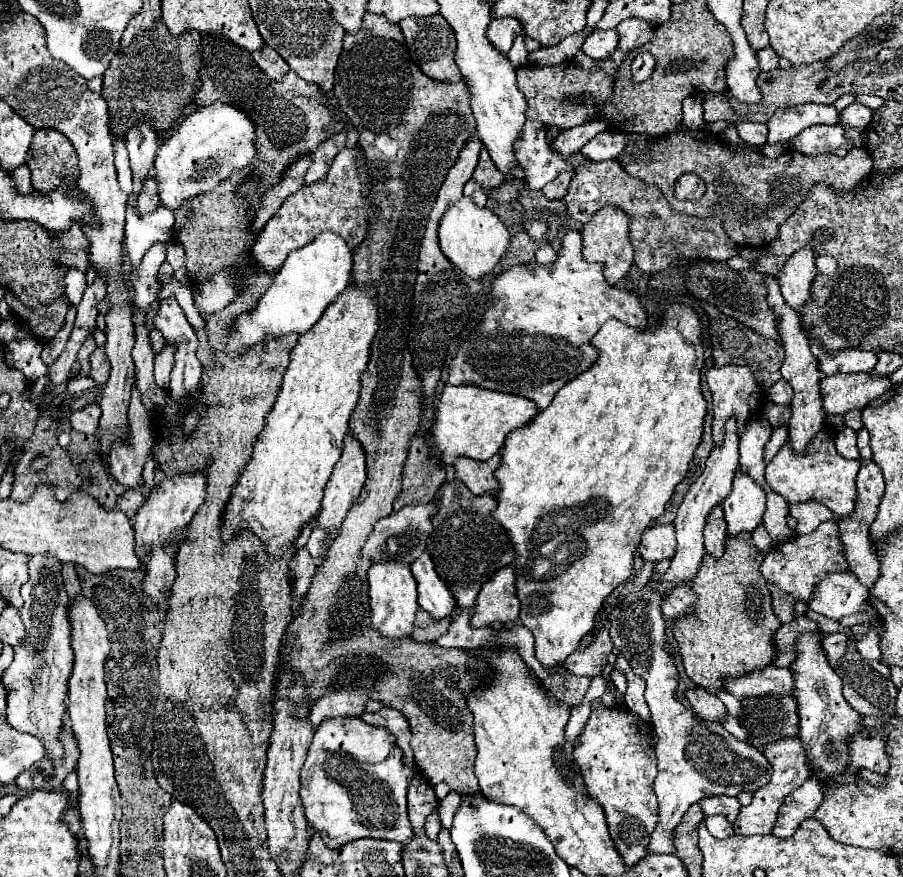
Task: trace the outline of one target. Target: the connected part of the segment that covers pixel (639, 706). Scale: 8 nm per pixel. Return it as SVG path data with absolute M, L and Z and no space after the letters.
M628 671L628 689L626 689L626 695L624 695L624 701L626 701L626 707L640 719L644 719L648 725L650 725L650 709L644 701L644 689L646 689L646 683L634 675L632 671Z

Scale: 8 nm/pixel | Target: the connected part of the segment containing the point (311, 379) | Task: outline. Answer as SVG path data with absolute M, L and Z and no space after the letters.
M350 283L348 289L344 289L344 293L340 293L340 297L336 297L336 301L332 305L328 305L328 309L324 311L324 317L320 317L320 321L304 335L300 335L296 347L292 349L290 353L290 365L286 369L286 375L284 375L284 381L282 381L282 389L276 397L276 405L274 409L268 413L266 417L266 427L264 431L260 433L260 437L256 439L254 443L254 455L252 455L252 461L244 467L242 471L242 477L238 479L238 485L232 493L232 499L226 507L226 513L224 513L224 533L222 533L222 539L228 541L232 539L232 535L242 529L242 527L250 527L268 547L266 547L266 553L270 557L280 557L300 535L302 527L320 513L320 501L322 501L322 491L324 491L324 485L328 483L330 479L330 473L336 465L336 461L340 459L340 453L342 453L342 441L348 433L348 421L350 421L350 415L352 415L352 409L356 407L356 401L360 399L360 377L368 365L368 349L370 349L370 341L372 337L376 337L376 329L378 329L378 321L376 321L378 313L376 313L376 301L372 301L372 285L356 285L356 283Z

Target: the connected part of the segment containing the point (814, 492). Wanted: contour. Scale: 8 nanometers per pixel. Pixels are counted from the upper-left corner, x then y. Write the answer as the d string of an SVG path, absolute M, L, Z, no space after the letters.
M828 425L828 431L826 429L820 429L820 433L816 433L816 437L808 443L806 447L806 453L796 453L792 449L792 441L788 439L778 455L768 463L766 467L766 481L770 485L772 491L780 493L788 503L806 503L806 501L820 501L822 505L826 505L838 519L842 517L848 517L854 507L856 507L856 497L858 497L858 491L856 491L856 475L860 471L860 461L858 459L846 459L842 457L838 451L836 451L836 429L832 429Z

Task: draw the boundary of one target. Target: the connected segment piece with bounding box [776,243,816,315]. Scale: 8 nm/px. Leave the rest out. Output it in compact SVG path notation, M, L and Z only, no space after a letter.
M814 243L798 249L798 253L788 259L782 273L776 275L782 297L800 315L802 315L804 305L810 301L810 295L812 295L810 289L812 289L814 277L816 277Z

